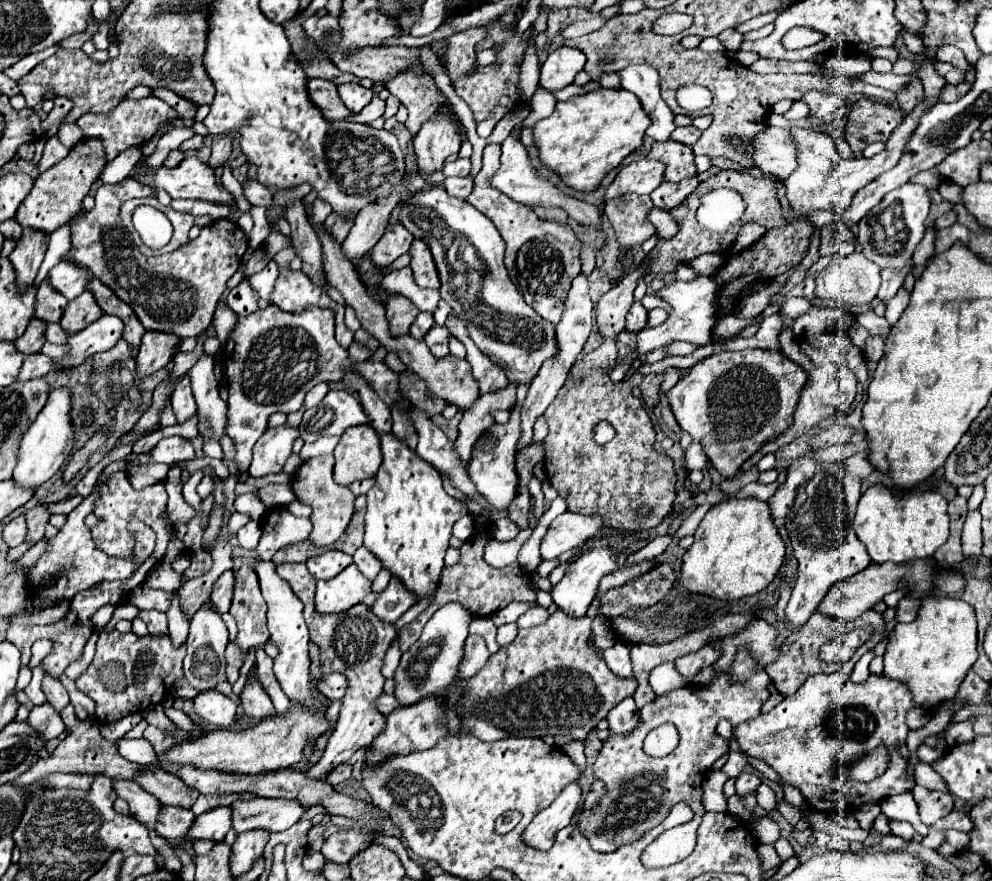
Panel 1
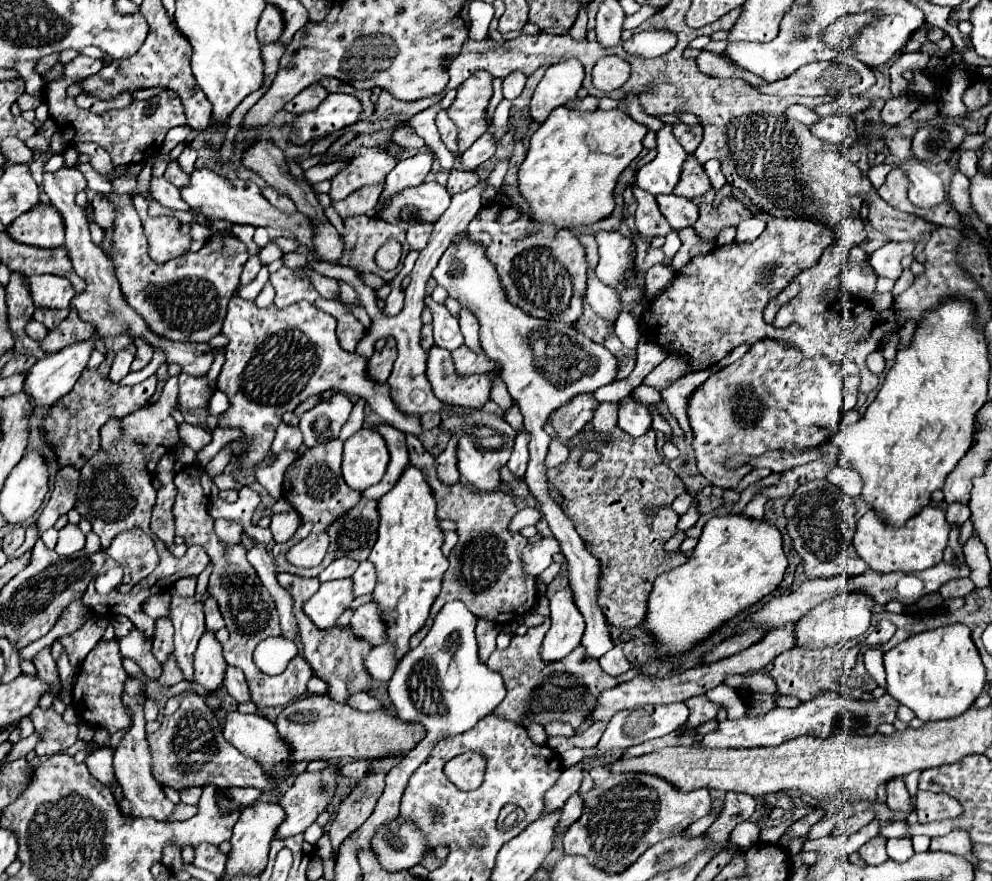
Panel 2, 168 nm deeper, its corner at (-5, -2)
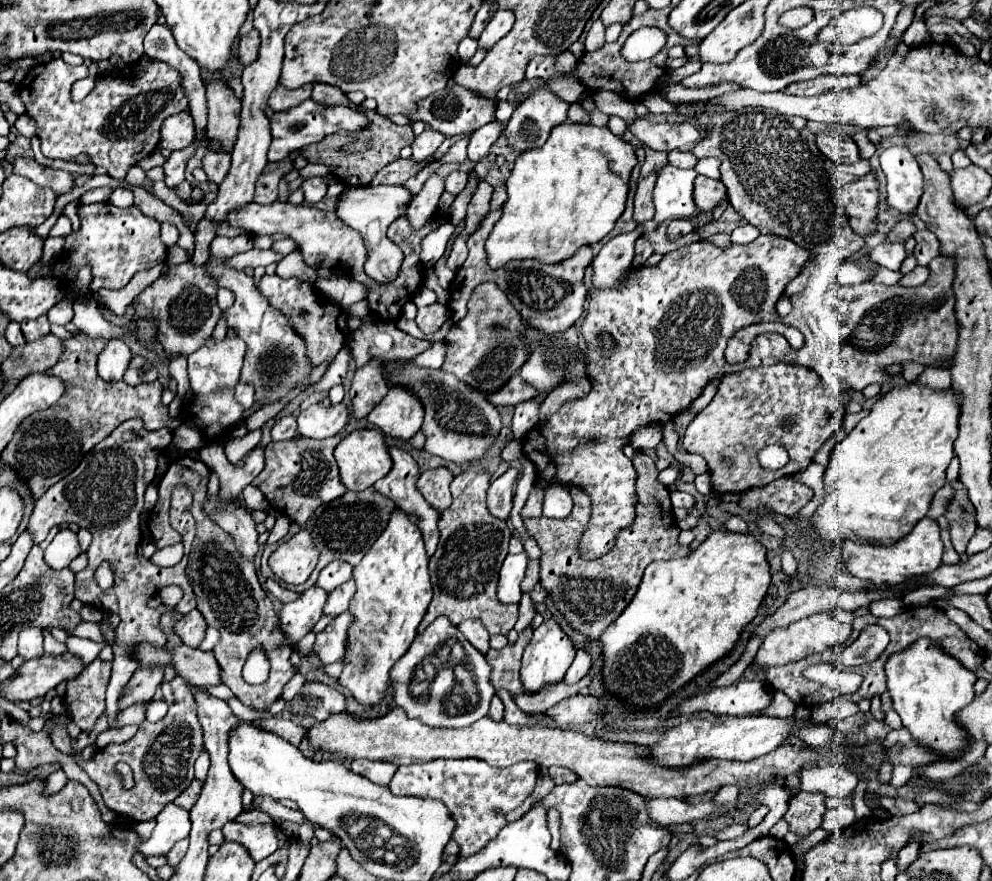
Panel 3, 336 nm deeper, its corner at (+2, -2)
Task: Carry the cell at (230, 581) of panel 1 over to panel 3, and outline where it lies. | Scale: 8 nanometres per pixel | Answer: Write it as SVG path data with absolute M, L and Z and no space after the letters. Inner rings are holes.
M197 608L185 614L185 618L175 624L175 632L181 636L183 644L191 648L197 648L201 644L201 640L205 638L205 630L207 630L207 622Z

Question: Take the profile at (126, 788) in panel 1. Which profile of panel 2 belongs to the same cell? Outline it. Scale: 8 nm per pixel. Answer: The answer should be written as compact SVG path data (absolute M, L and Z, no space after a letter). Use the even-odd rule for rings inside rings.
M106 746L96 748L92 754L86 756L84 764L88 766L88 772L92 772L92 776L96 776L96 780L100 780L102 784L116 782L112 768L112 748Z

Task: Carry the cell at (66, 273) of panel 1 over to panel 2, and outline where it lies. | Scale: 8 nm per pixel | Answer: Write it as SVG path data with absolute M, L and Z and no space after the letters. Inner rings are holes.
M28 276L28 290L32 294L32 302L36 308L68 308L74 298L74 288L62 276Z

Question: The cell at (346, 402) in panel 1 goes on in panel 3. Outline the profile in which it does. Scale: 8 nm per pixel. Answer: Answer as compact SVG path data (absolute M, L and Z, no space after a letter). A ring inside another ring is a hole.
M343 402L331 406L309 406L297 416L299 434L315 440L335 436L349 420L347 406Z

